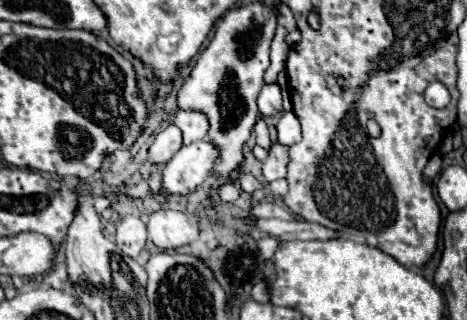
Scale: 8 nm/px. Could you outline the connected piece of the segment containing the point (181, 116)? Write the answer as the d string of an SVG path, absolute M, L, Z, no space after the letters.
M178 110L172 118L172 124L180 128L184 144L204 140L204 136L208 132L208 120L204 118L204 114L192 114L192 112Z

